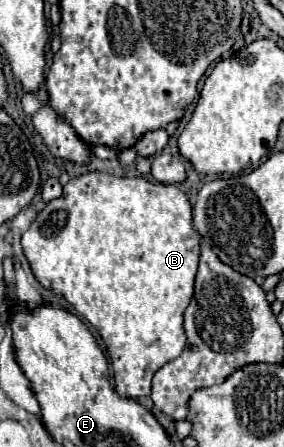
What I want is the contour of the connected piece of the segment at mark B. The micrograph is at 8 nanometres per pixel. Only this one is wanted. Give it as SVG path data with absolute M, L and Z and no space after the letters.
M90 171L84 173L76 179L70 179L64 185L64 195L50 201L34 219L34 223L30 225L30 229L22 235L22 249L24 255L32 267L34 277L38 279L38 283L50 291L54 291L58 297L64 297L102 337L108 355L112 359L112 367L114 367L114 381L116 381L116 391L122 397L146 397L150 395L150 383L152 383L152 375L168 361L176 359L186 343L184 337L184 309L188 307L192 295L194 295L194 277L198 271L198 259L200 259L200 235L196 233L196 229L192 227L192 207L190 201L186 199L186 195L176 187L176 185L164 185L164 183L150 183L144 177L116 177L110 173L100 173L100 171Z

